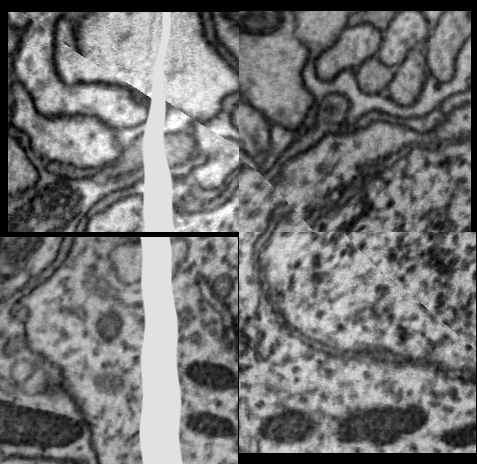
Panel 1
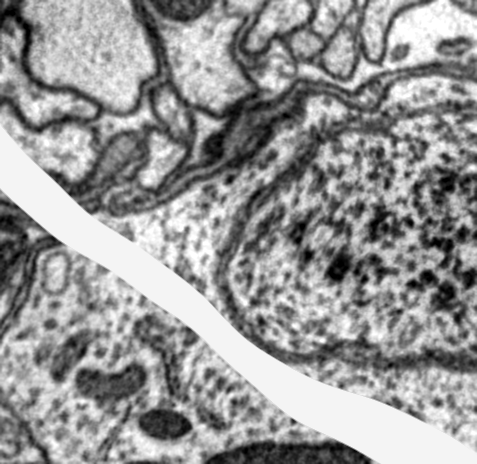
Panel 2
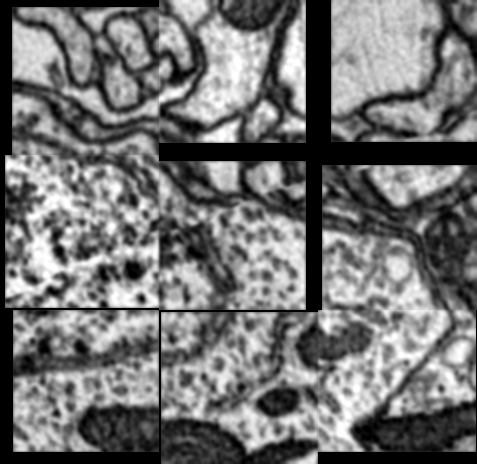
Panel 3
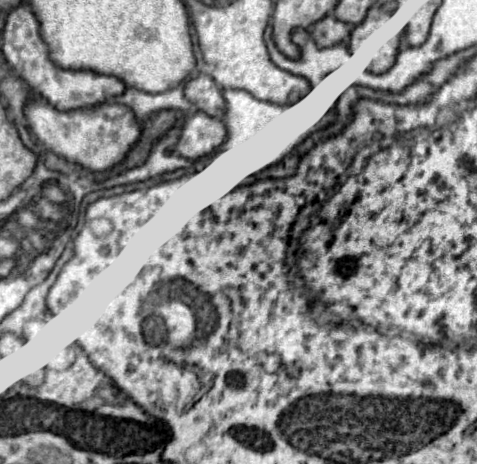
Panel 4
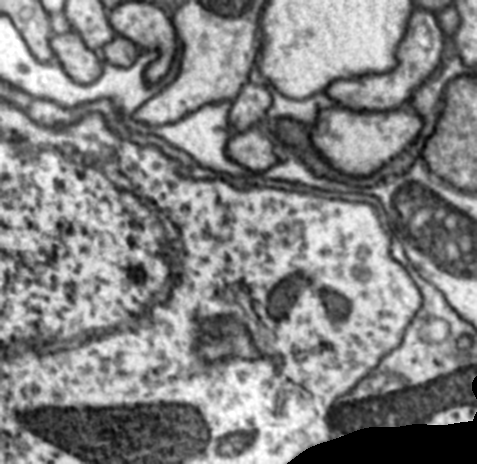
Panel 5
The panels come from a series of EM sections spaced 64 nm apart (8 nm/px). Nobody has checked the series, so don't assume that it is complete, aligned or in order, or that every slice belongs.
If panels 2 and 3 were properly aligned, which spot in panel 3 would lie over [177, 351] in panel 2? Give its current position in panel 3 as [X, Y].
[273, 333]

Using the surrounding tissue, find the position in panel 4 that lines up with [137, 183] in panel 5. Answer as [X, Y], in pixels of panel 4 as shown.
[340, 180]

